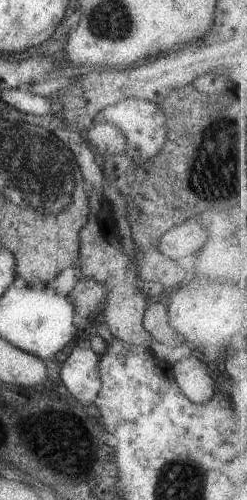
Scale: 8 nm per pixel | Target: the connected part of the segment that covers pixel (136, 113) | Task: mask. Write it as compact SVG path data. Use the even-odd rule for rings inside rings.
M125 98L111 106L99 110L93 117L92 123L109 124L116 127L124 135L126 142L125 151L133 161L145 163L149 155L155 155L161 149L161 143L165 143L165 120L167 116L163 109L147 100L137 98Z

